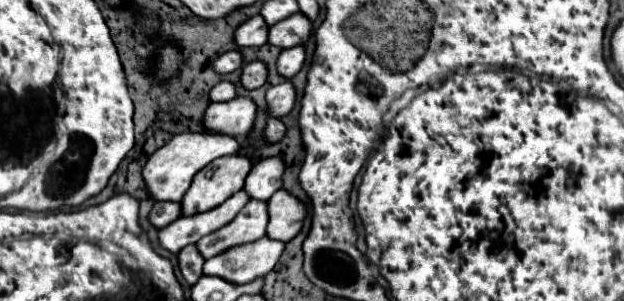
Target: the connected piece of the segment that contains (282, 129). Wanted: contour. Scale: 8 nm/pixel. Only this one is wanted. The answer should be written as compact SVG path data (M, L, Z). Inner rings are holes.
M268 118L266 122L266 130L264 136L268 142L278 142L282 138L282 134L286 134L286 126L280 118Z

